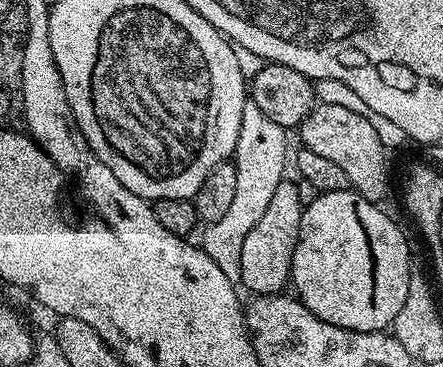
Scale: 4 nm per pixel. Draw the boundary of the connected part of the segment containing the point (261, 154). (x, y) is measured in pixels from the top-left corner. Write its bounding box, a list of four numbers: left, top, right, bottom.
[224,101,288,228]

